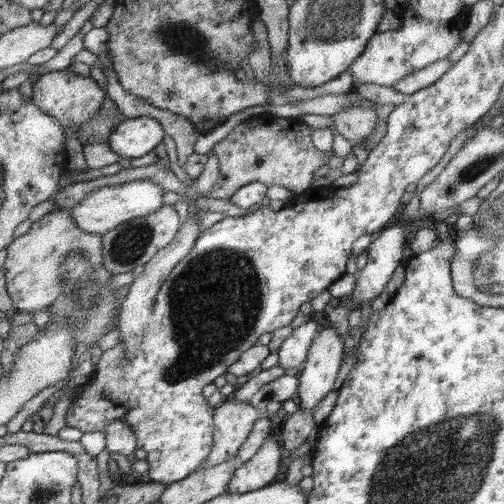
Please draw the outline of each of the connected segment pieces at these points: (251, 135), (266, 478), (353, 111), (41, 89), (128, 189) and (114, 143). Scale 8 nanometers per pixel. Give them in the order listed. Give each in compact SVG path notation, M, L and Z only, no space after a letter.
M267 113L254 116L242 121L238 126L231 130L224 138L220 140L213 148L213 154L219 159L219 178L207 192L209 198L230 200L240 188L251 184L261 183L267 188L270 186L282 186L296 196L310 189L310 180L313 178L314 171L323 166L335 156L333 150L321 152L316 148L313 141L313 134L316 128L310 128L301 119L280 118L271 116Z
M270 436L230 481L230 492L247 493L267 487L280 472L282 446Z
M346 107L340 113L334 115L334 118L326 116L316 116L316 126L326 128L332 126L338 130L341 136L344 136L353 146L361 148L361 142L374 132L378 122L375 109L362 107Z
M51 71L40 75L33 83L32 99L34 103L48 115L52 115L62 123L62 127L74 127L84 121L96 117L102 102L104 90L92 77L78 75L74 71Z
M147 179L136 180L135 182L128 182L114 187L100 188L88 194L80 204L76 204L68 210L75 224L83 232L103 235L115 230L124 222L147 216L166 206L166 201L163 200L163 192L166 191L156 185L154 181L148 181Z
M148 116L127 118L110 132L108 146L124 158L137 159L156 149L165 137L160 122Z

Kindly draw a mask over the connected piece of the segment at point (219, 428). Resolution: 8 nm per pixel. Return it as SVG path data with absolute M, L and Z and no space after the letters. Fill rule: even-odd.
M224 399L216 405L215 446L211 448L207 460L200 466L217 465L237 455L238 449L246 442L253 425L260 419L262 409L248 401L228 401Z

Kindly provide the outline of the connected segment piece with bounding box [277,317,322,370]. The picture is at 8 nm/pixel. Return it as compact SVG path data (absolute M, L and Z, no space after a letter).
M308 317L306 323L292 331L277 352L279 364L284 367L284 370L287 368L301 370L303 368L304 363L308 360L308 349L321 329L322 327L316 320Z

